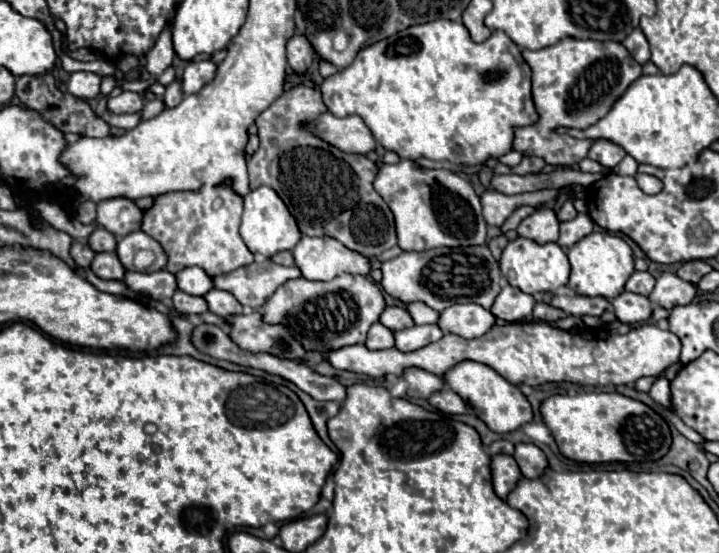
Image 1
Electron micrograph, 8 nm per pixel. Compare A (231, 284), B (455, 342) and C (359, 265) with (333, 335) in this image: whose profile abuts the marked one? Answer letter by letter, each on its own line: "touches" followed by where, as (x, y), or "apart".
A: touches (277, 288)
B: touches (343, 346)
C: touches (335, 276)

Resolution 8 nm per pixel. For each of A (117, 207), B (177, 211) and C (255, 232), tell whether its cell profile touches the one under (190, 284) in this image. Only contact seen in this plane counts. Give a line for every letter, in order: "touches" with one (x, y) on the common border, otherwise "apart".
A: apart
B: touches (196, 266)
C: apart

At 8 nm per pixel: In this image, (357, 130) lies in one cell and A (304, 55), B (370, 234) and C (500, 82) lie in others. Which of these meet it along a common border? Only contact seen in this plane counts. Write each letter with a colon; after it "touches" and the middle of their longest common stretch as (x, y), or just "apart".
A: apart
B: touches (328, 141)
C: touches (361, 119)

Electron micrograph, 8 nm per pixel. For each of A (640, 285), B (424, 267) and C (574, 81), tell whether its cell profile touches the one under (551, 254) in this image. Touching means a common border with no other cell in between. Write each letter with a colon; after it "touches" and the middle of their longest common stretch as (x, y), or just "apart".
A: apart
B: touches (500, 270)
C: apart

